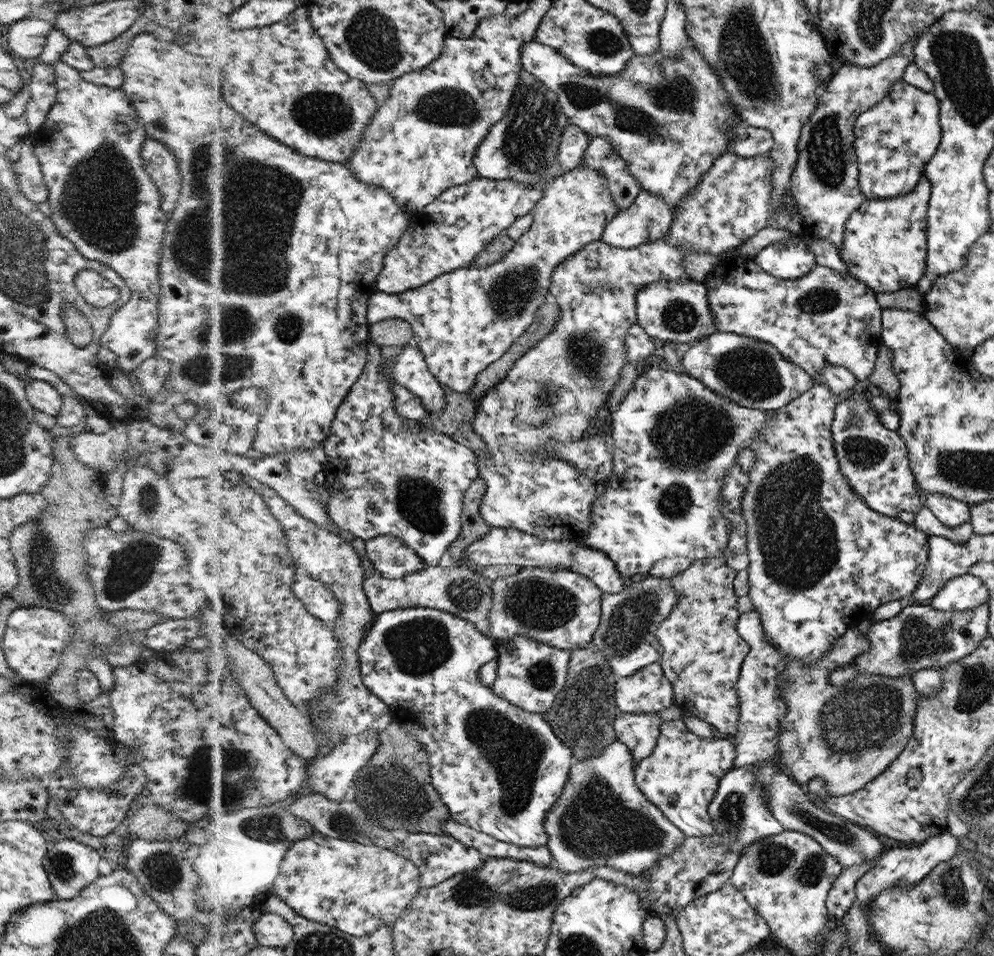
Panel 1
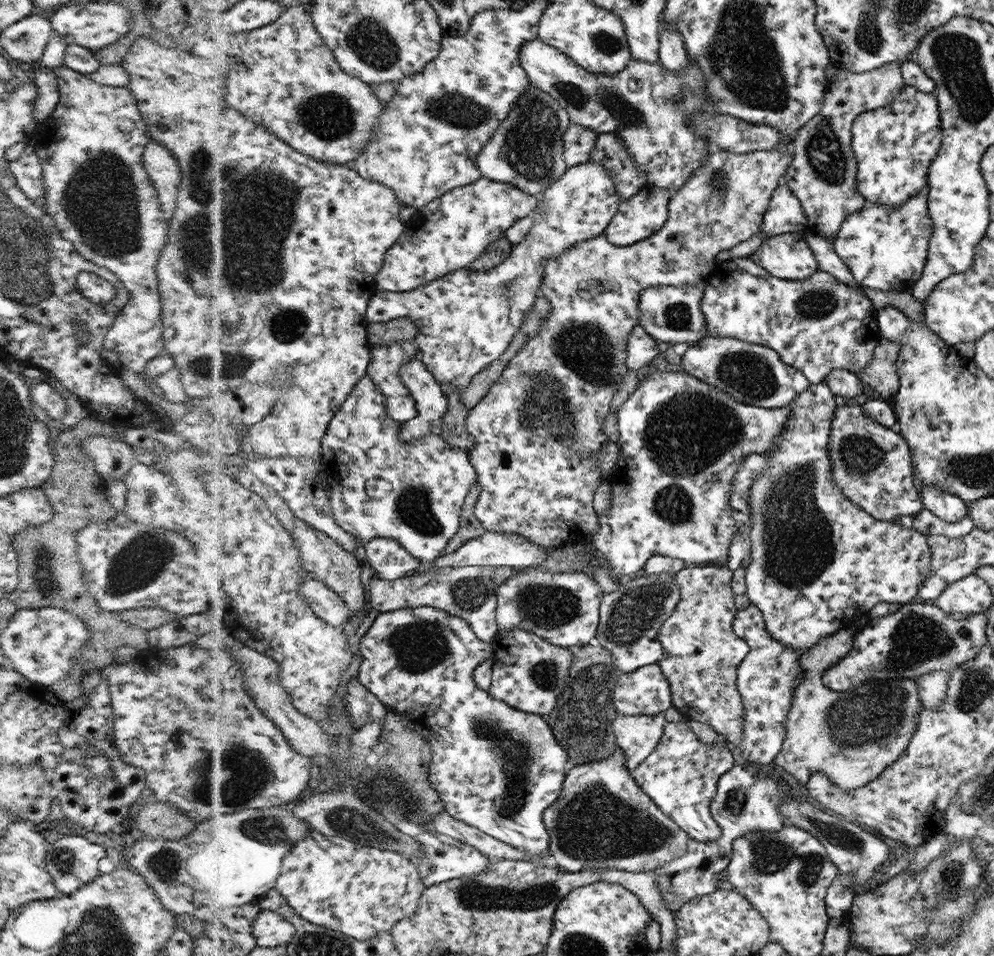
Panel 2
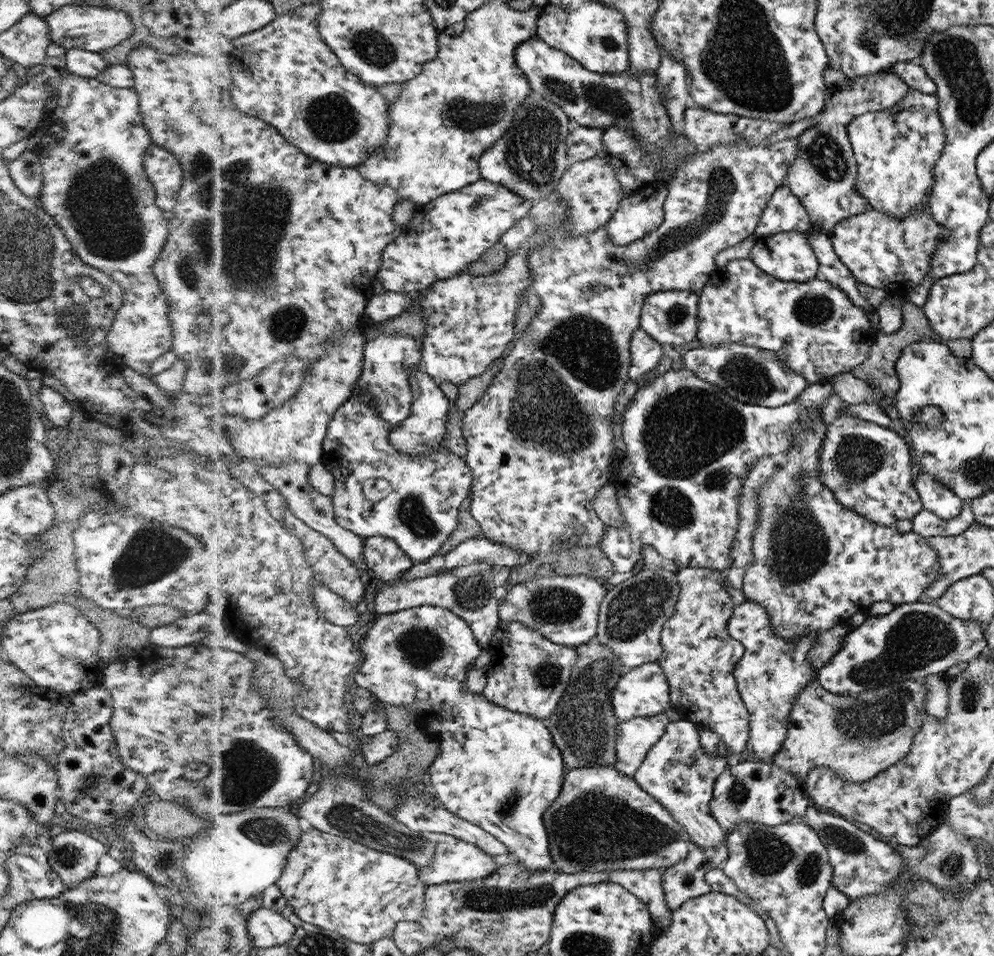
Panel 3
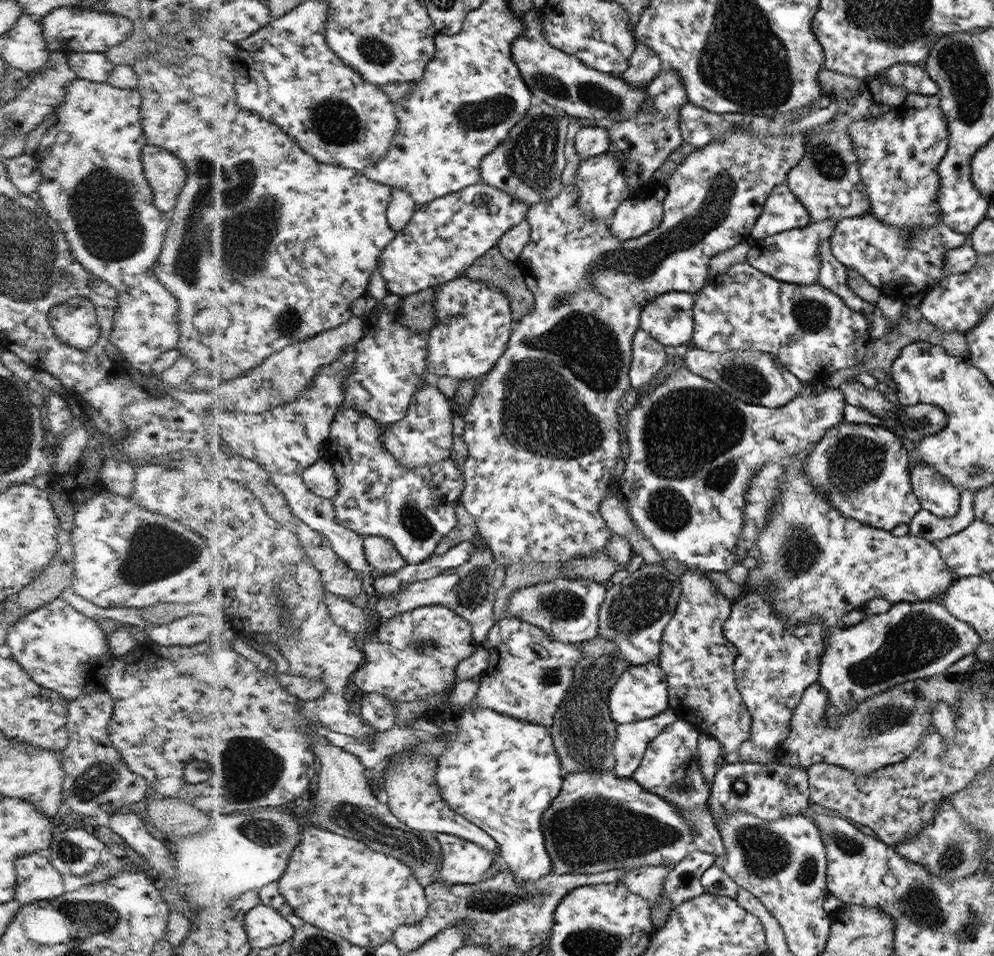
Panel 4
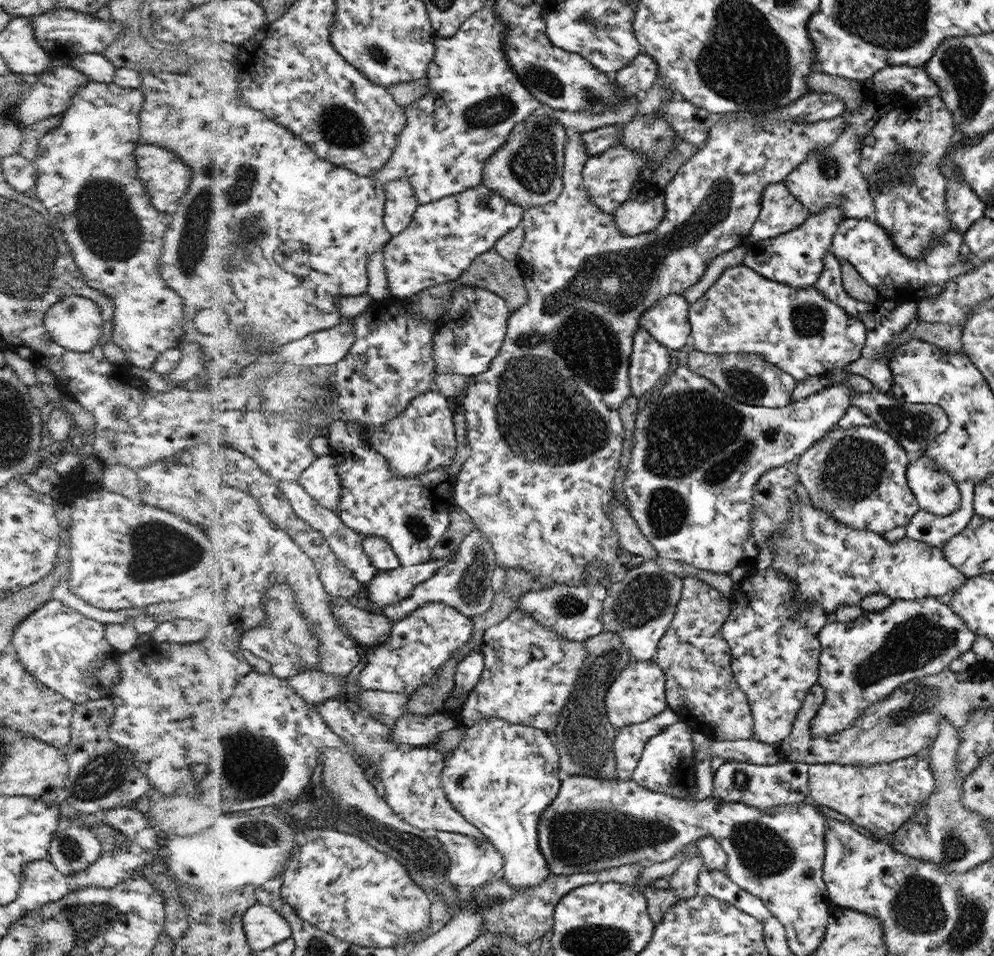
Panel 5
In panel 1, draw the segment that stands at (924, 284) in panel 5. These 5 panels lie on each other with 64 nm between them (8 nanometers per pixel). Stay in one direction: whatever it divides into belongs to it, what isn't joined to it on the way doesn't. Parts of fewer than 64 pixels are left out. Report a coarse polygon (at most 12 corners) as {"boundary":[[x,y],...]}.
{"boundary":[[930,179],[863,201],[838,251],[876,293],[926,272]]}

